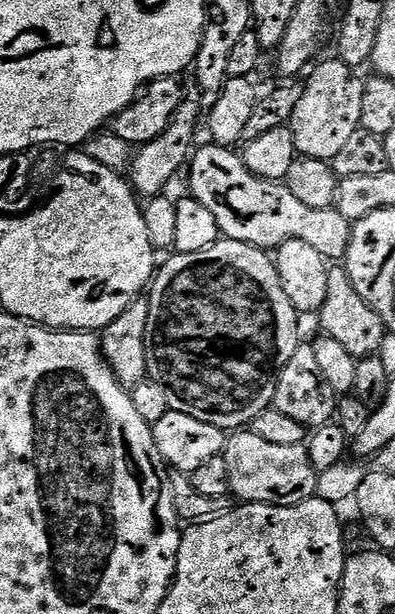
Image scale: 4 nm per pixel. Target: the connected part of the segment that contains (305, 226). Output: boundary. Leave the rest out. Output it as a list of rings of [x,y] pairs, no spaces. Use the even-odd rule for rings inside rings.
[[[217,145],[209,146],[199,146],[193,152],[188,164],[188,172],[190,171],[189,194],[196,201],[200,201],[200,205],[204,205],[204,209],[212,212],[212,217],[216,217],[216,223],[220,225],[225,238],[232,241],[244,241],[248,245],[263,249],[277,249],[280,245],[293,239],[308,241],[308,245],[312,245],[312,249],[317,249],[328,261],[345,260],[350,246],[351,220],[345,219],[336,209],[308,209],[308,205],[304,205],[304,201],[299,201],[296,193],[292,193],[285,182],[261,179],[252,174],[246,168],[246,162],[242,160],[241,154],[237,150]]]

